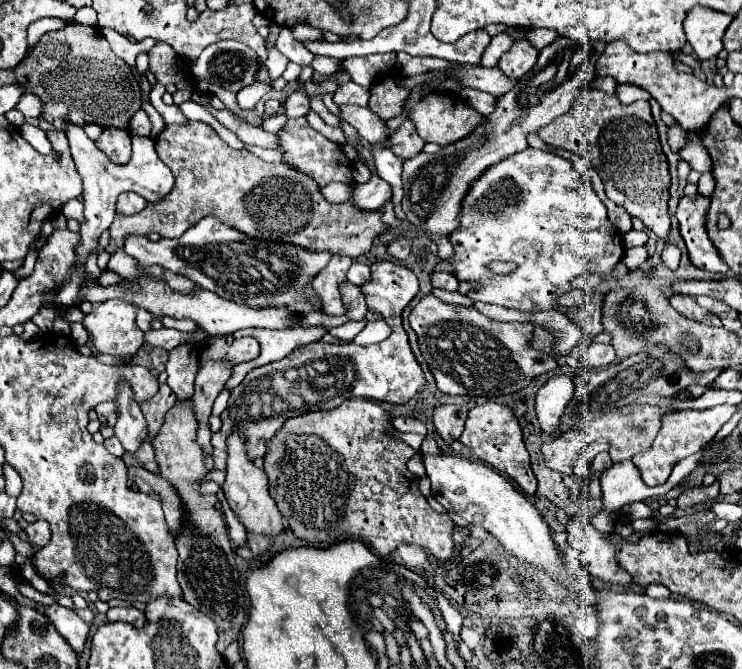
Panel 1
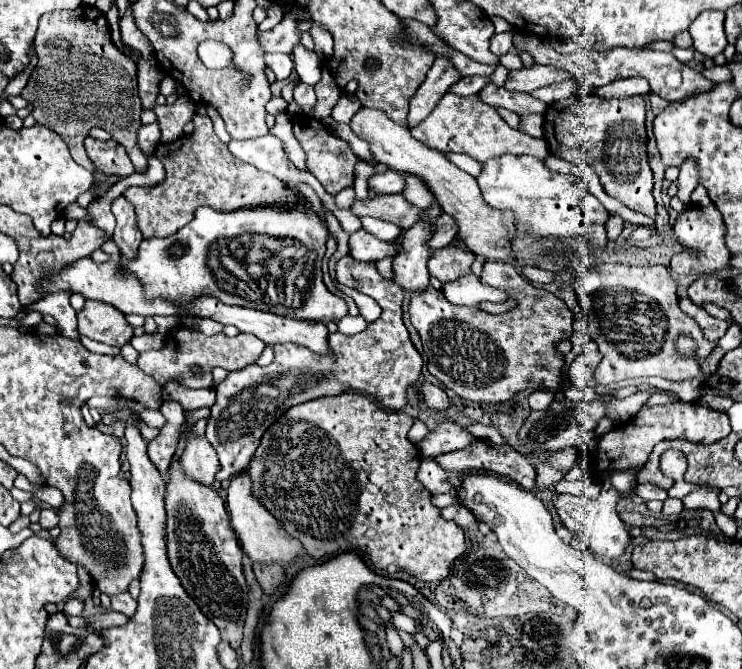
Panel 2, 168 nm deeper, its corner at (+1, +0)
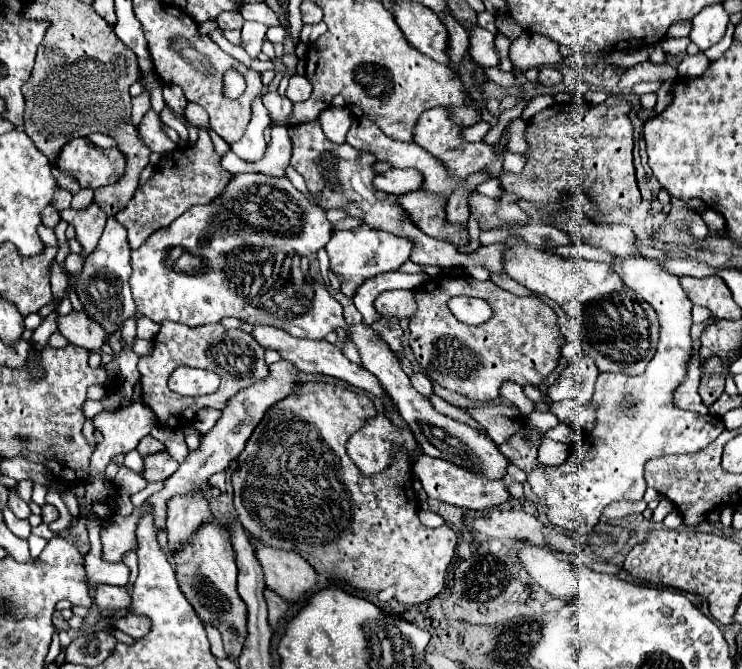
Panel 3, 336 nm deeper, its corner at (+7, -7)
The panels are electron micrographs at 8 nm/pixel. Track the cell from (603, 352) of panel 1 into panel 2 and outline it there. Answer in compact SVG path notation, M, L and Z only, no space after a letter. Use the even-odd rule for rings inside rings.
M580 353L574 363L568 367L568 379L574 387L578 389L586 389L588 387L588 379L594 377L596 365L600 363L600 353Z

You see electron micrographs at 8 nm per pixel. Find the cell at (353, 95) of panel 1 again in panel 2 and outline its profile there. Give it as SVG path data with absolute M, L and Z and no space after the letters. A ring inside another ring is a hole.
M342 93L340 101L336 103L336 107L332 109L332 119L338 123L350 123L350 119L356 115L356 111L360 109L360 101L356 101L356 95L350 93Z

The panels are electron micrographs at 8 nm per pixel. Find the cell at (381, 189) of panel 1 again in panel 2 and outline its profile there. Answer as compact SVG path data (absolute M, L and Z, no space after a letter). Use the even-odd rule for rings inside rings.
M388 169L386 173L376 173L370 177L370 189L376 195L386 195L386 193L402 193L404 191L404 175L398 171Z

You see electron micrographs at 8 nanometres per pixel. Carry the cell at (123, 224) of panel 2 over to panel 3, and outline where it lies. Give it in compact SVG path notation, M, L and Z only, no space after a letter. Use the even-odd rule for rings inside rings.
M110 216L96 250L86 258L84 270L76 282L76 292L80 296L82 308L96 322L100 322L108 330L108 334L118 330L126 318L134 316L134 300L132 300L130 284L128 284L130 272L132 272L130 244L126 240L126 228L122 228L122 224L118 224L118 220Z

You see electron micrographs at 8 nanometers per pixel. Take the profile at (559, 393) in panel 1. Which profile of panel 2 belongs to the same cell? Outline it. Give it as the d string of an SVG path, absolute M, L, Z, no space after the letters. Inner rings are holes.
M534 391L530 397L530 407L536 409L536 411L542 411L542 409L548 409L548 405L554 401L554 393L550 391Z

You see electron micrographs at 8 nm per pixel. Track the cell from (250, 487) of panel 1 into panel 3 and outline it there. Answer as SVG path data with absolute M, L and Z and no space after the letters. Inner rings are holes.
M250 536L250 542L254 544L256 558L270 590L288 602L296 602L302 598L302 594L312 590L316 584L316 572L300 554L270 548L254 536Z

